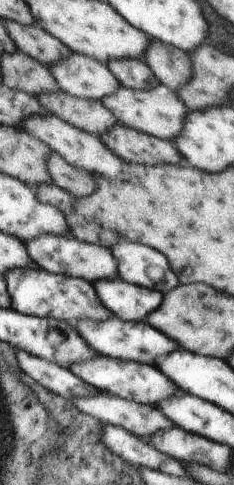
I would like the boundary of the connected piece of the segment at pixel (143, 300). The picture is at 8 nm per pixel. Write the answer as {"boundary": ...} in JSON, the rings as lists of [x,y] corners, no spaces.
{"boundary":[[[121,278],[92,284],[103,306],[125,322],[145,322],[147,316],[163,304],[165,296],[162,291],[137,286]]]}

